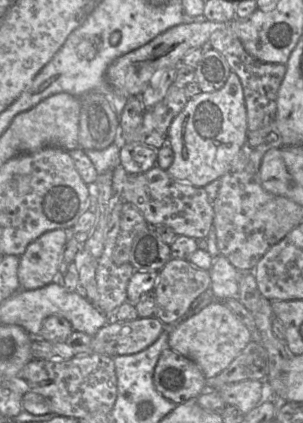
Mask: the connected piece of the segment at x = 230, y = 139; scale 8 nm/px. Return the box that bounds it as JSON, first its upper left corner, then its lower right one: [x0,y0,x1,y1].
[166,71,247,187]

